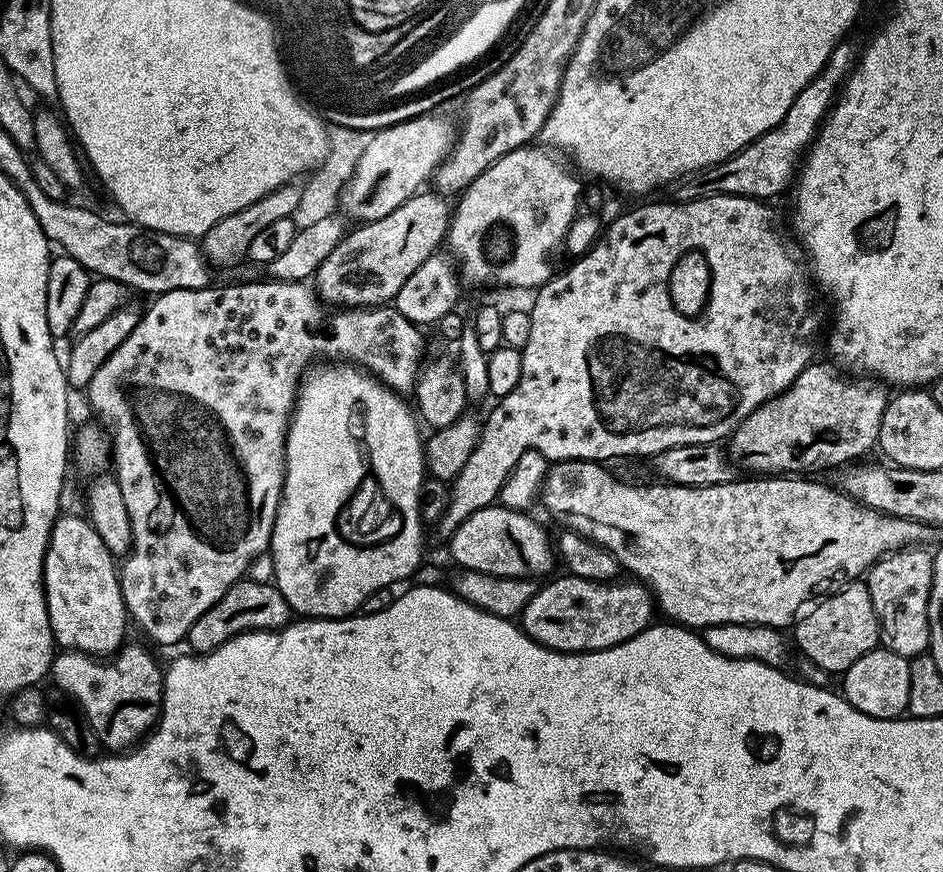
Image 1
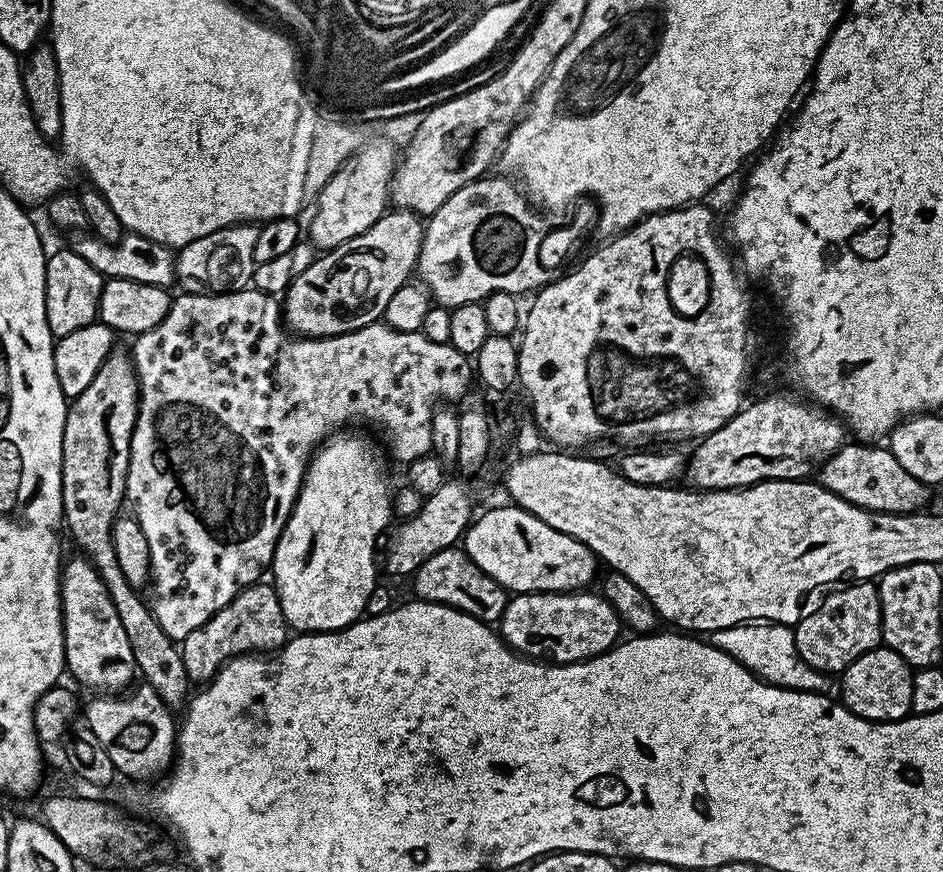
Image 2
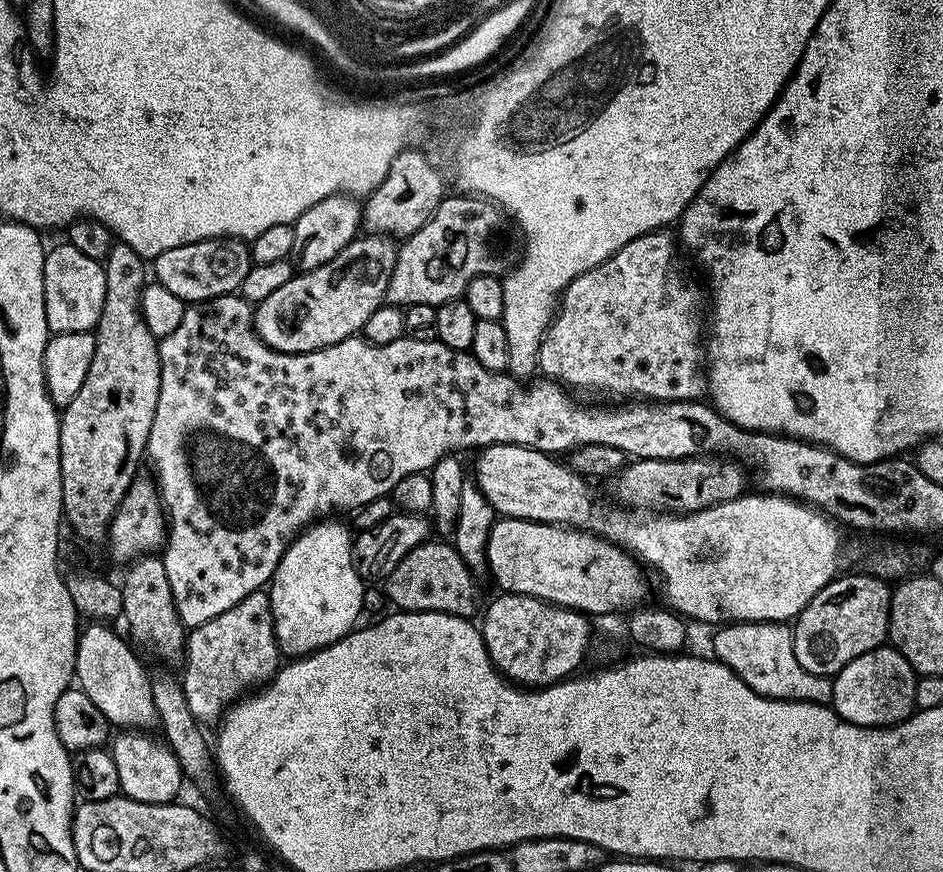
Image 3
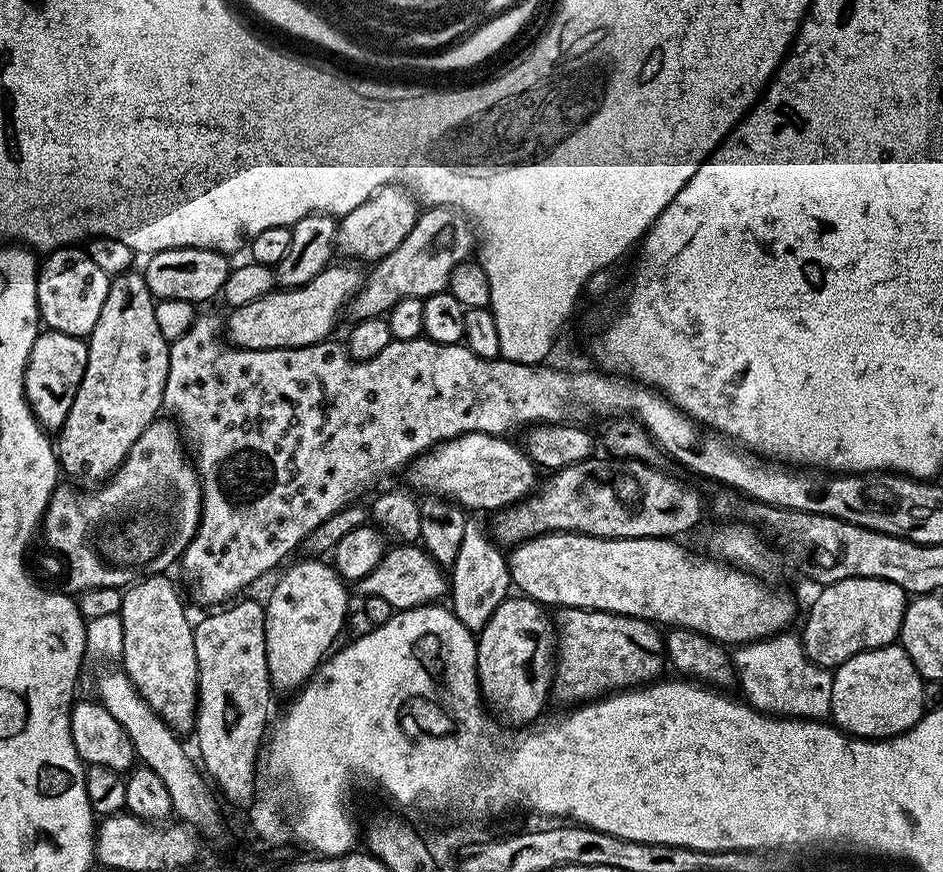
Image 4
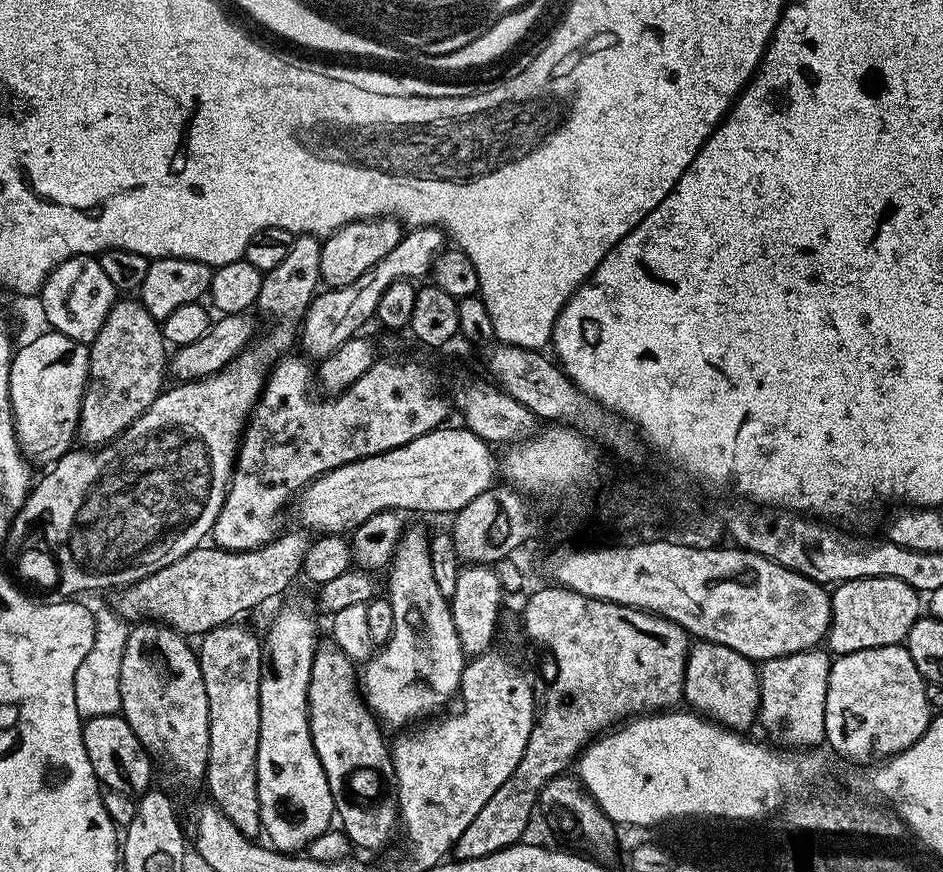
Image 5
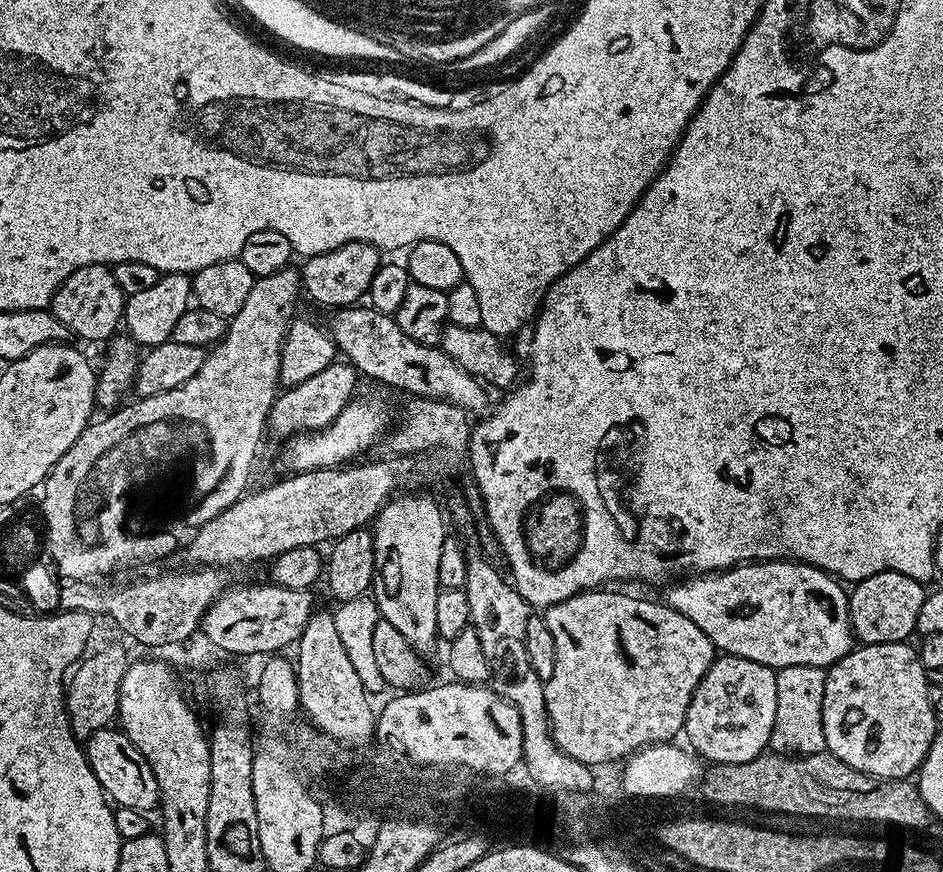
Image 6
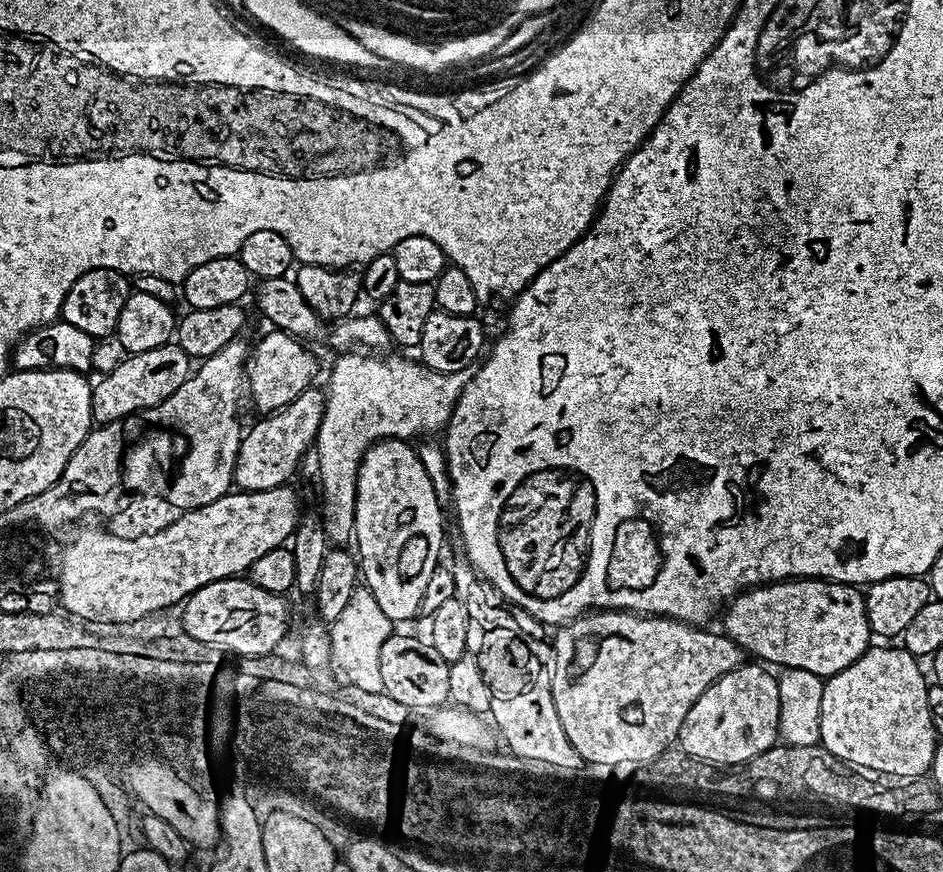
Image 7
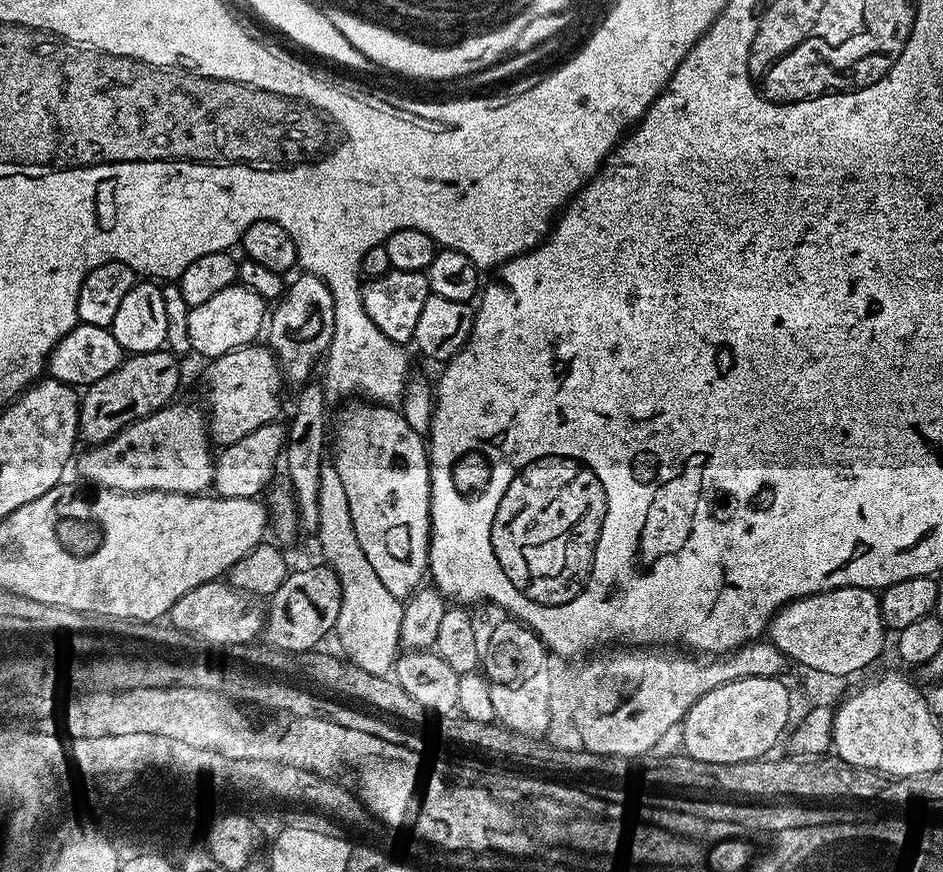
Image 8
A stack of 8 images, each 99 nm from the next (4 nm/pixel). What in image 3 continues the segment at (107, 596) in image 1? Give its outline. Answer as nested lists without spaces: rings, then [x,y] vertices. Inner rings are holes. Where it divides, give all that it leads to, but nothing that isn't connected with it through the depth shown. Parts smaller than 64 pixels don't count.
[[[88,622],[76,637],[75,683],[102,710],[109,725],[120,730],[152,730],[158,721],[154,710],[152,676],[136,657],[137,649],[127,639],[123,640],[104,622]]]

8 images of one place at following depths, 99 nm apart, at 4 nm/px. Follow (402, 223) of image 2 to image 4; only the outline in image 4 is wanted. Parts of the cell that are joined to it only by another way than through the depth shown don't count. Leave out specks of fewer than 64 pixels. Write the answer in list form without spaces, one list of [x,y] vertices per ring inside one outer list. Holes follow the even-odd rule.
[[[333,262],[323,268],[306,286],[301,288],[277,287],[246,306],[231,309],[226,316],[226,340],[229,345],[245,348],[246,350],[274,350],[275,348],[305,348],[311,344],[321,344],[323,340],[333,335],[336,323],[340,320],[340,311],[351,305],[353,296],[364,287],[365,273],[359,272],[357,265],[352,262]]]

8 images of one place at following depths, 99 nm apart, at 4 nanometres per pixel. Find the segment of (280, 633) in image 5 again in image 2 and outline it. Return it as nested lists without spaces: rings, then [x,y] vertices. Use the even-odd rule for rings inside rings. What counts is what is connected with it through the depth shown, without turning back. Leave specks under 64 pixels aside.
[[[356,430],[329,436],[308,461],[308,473],[304,475],[300,493],[272,555],[270,580],[278,594],[278,602],[282,602],[282,614],[289,629],[296,634],[349,628],[365,615],[366,598],[370,598],[378,586],[376,539],[394,520],[394,484],[388,481],[384,460],[375,442],[352,431]]]

